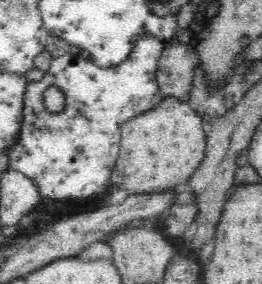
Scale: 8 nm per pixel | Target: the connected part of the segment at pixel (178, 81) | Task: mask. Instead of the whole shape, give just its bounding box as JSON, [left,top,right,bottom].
[156,43,198,101]

